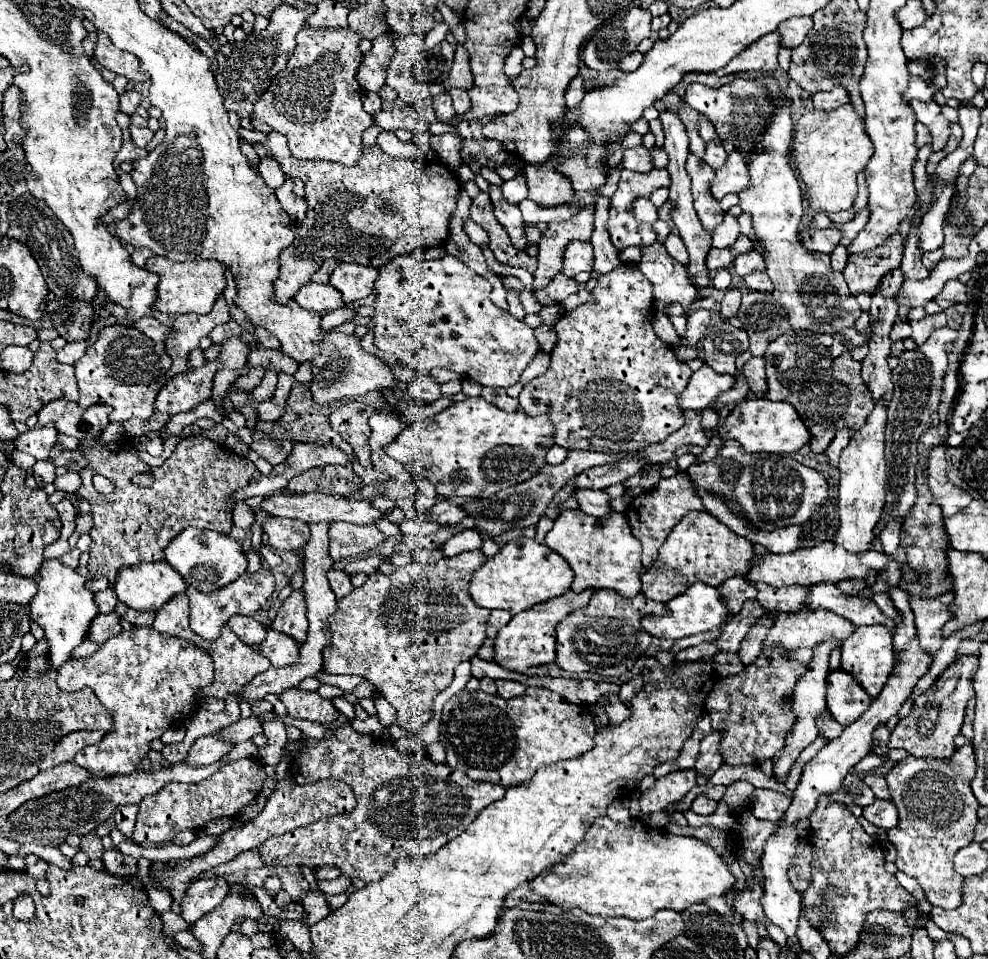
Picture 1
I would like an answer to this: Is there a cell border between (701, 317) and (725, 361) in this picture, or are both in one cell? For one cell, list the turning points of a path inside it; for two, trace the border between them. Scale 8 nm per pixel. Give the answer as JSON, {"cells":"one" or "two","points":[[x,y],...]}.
{"cells":"two","points":[[700,345],[701,340],[702,338],[704,338],[704,334],[708,329],[708,326],[710,326],[712,322]]}

